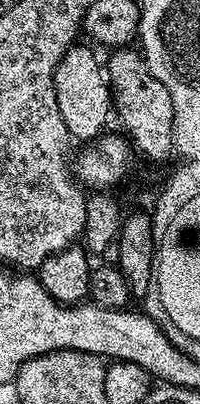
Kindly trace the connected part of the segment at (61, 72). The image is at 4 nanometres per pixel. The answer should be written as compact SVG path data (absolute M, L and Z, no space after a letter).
M74 44L66 51L62 61L55 67L54 89L59 103L59 112L70 138L89 143L106 132L109 113L114 112L113 94L110 90L103 65L97 62L94 50L88 44Z

